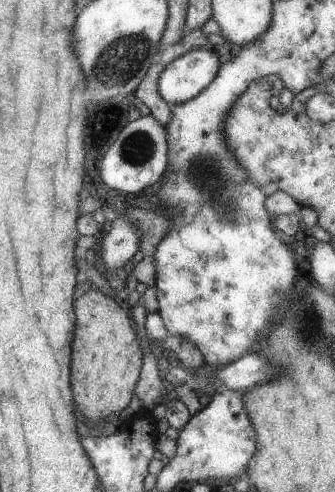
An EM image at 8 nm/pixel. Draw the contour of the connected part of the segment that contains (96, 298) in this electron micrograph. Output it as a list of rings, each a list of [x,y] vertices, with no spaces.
[[[91,287],[73,302],[75,332],[71,342],[71,394],[75,406],[89,418],[111,418],[129,404],[139,378],[143,352],[135,339],[131,315],[101,290]]]

